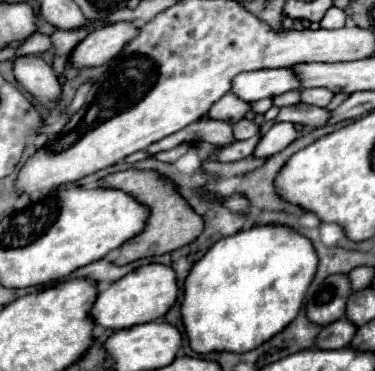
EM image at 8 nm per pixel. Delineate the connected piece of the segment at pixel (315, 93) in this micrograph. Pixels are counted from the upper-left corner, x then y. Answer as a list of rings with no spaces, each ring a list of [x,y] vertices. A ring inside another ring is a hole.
[[[303,88],[301,90],[301,102],[313,104],[313,106],[327,106],[333,98],[333,92],[329,88]]]

